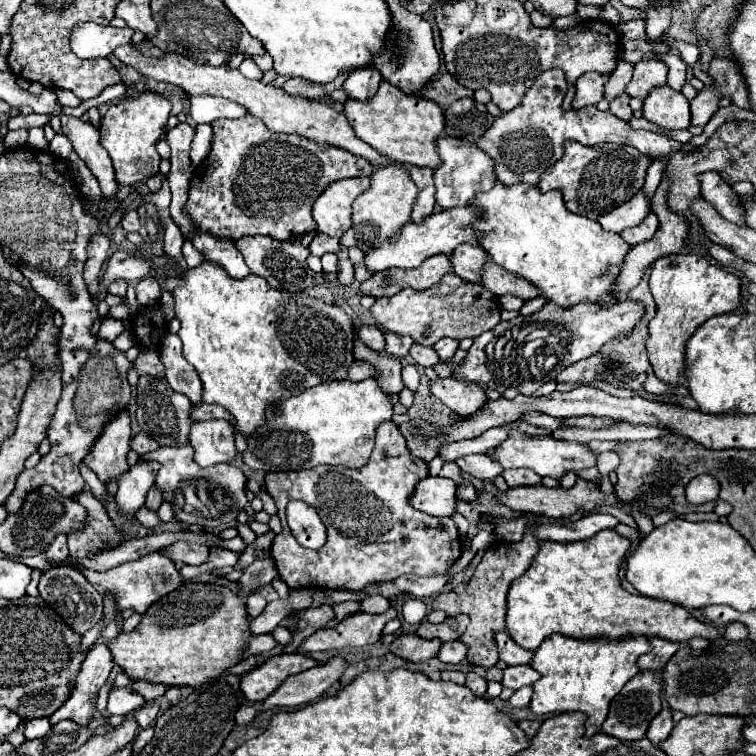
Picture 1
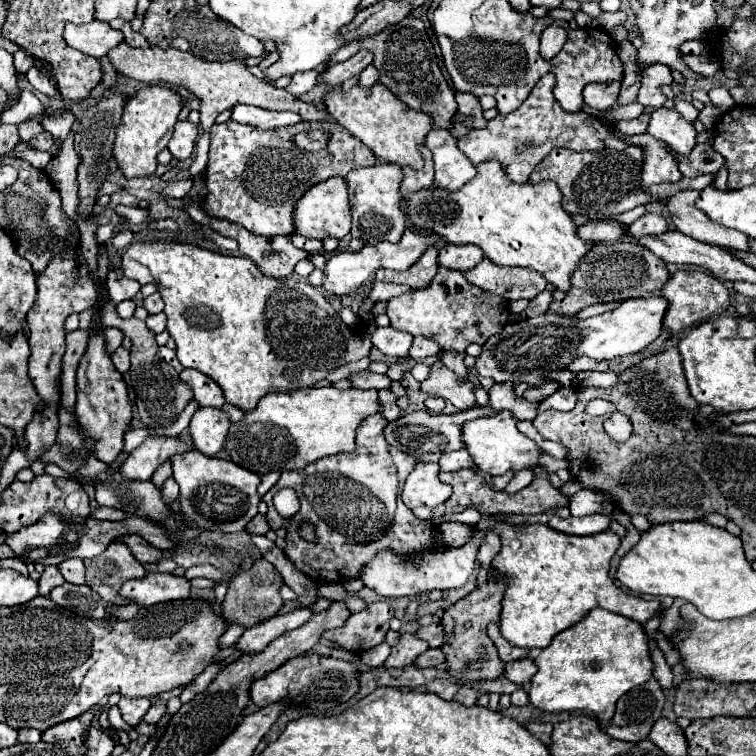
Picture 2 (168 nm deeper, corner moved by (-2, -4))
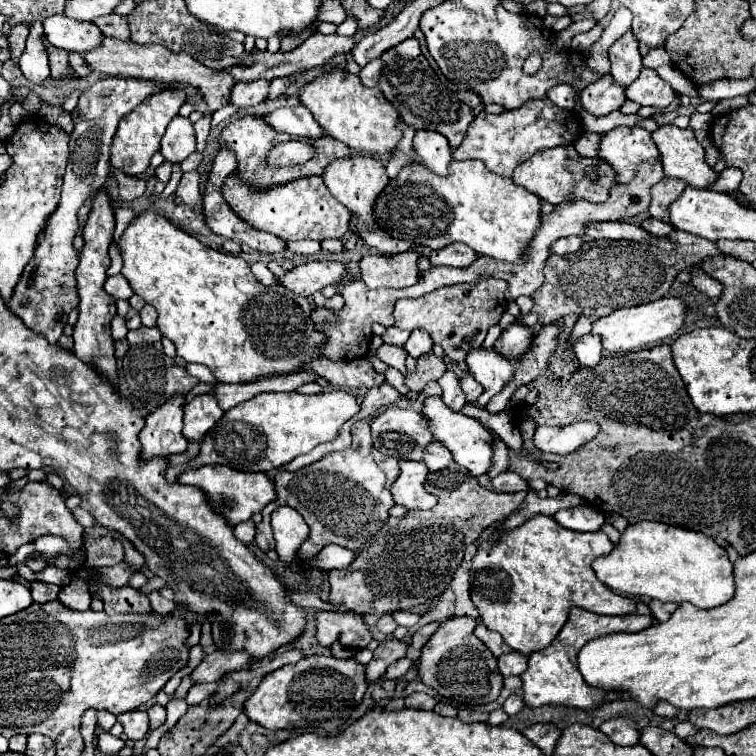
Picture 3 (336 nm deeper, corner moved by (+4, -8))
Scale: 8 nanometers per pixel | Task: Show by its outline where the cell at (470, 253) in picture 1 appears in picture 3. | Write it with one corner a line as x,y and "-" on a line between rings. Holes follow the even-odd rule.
451,244
449,248
431,250
429,252
431,266
453,266
453,268
467,268
471,262
477,260
477,254
465,244

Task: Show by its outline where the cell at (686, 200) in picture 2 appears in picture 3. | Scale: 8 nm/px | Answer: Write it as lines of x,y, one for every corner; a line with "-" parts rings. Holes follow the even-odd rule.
663,178
659,184
655,184
651,188
651,206
649,206
651,218
657,218
657,220
663,220
663,222
671,224
669,206
673,204
673,200
677,200
677,196
681,196
683,190
685,190
683,180

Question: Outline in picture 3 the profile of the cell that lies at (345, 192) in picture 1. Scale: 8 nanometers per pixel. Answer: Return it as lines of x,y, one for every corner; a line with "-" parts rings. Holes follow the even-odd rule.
231,174
231,178
225,180
225,200
253,228
275,234
285,242
303,238
317,242
325,238
341,238
349,224
349,210
331,196
321,176
307,176
269,192
251,192
247,184
241,184
241,180

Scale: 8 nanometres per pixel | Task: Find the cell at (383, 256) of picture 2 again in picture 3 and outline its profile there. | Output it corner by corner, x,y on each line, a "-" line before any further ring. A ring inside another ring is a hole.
305,262
279,278
279,282
301,296
311,296
325,286
339,284
349,276
347,270
349,266
345,262

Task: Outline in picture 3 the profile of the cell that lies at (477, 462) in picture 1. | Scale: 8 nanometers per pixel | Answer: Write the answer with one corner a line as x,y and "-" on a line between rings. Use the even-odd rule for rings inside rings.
431,444
431,446
425,450
423,462
427,464
427,468
429,468
431,472
435,472
435,470
447,468
447,466
453,462
453,456
451,456
451,452
449,452
443,444

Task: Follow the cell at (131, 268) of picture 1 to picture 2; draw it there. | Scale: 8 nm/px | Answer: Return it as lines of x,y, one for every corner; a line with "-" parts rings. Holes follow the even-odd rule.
149,240
133,242
123,250
121,270
127,278
139,280
139,284
157,284
165,300
167,332
177,344
179,362
211,376
223,388
225,400
245,412
251,412
267,392
311,388
315,382
325,380
327,372
367,356
373,346
367,336
361,338
351,332
319,288
291,276
269,280
251,258
225,256
175,240

